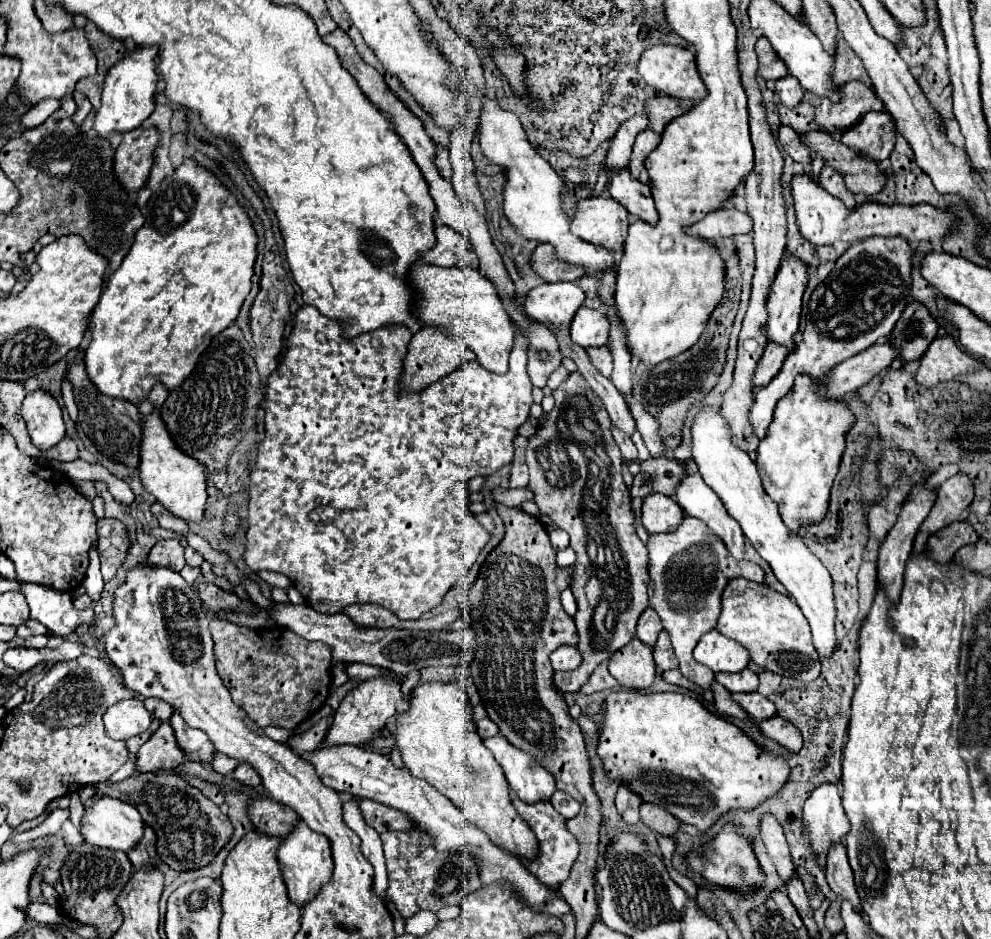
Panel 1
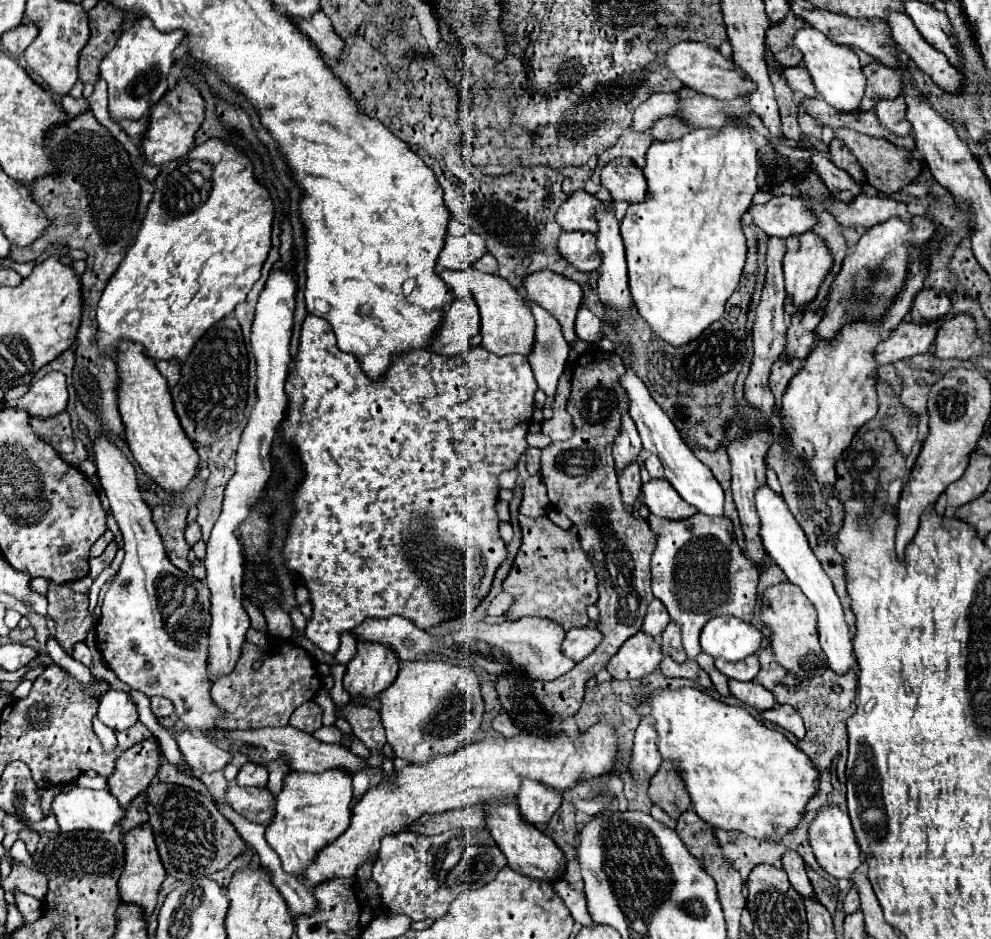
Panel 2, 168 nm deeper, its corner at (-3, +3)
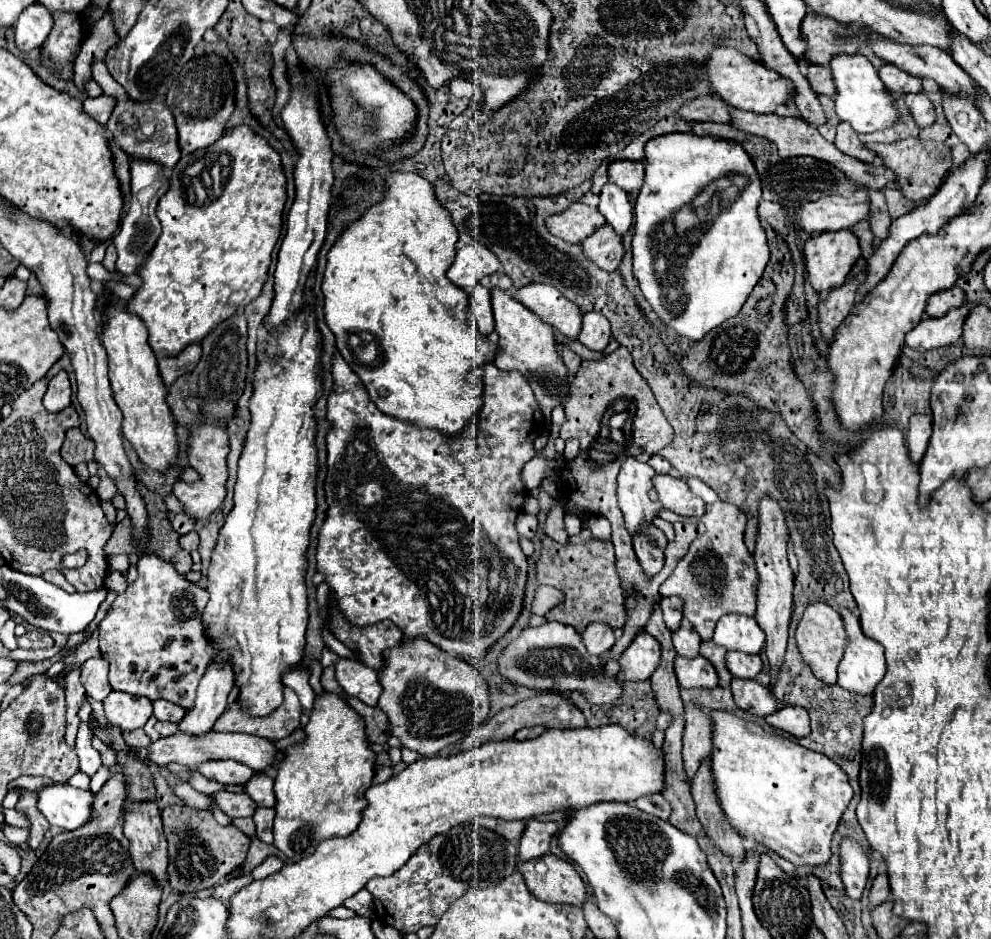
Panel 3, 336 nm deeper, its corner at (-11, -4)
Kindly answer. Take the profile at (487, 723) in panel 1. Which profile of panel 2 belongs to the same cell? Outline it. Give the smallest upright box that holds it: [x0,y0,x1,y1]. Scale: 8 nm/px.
[493,713,521,737]

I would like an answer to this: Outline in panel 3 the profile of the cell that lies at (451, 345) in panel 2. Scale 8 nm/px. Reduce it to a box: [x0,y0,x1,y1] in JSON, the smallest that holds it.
[469,284,493,336]

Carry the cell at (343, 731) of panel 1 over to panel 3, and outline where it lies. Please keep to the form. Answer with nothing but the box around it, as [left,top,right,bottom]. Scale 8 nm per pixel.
[331,600,403,672]

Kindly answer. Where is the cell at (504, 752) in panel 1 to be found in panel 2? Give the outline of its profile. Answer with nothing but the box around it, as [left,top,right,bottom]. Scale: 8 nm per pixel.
[517,781,561,825]

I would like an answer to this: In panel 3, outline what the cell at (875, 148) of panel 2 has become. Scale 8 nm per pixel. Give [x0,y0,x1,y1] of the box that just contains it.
[865,138,951,202]

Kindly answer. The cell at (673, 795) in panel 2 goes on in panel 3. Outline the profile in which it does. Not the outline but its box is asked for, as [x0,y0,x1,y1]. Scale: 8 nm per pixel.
[683,704,711,782]

